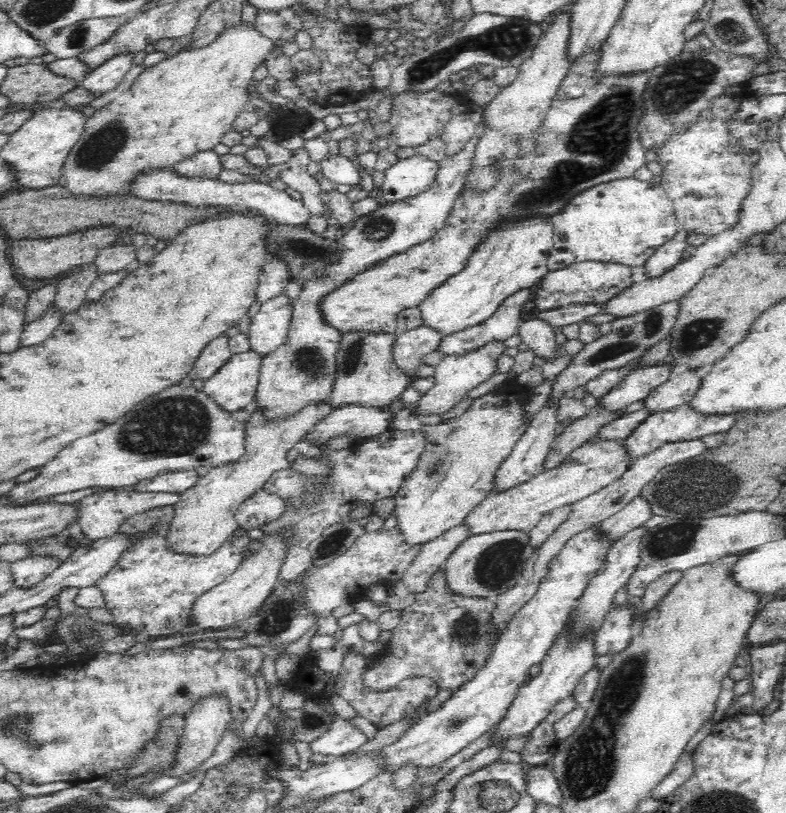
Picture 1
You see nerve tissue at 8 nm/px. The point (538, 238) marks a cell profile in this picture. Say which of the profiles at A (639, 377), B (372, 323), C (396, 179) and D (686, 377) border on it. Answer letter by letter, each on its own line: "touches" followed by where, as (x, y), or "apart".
A: apart
B: touches (477, 248)
C: apart
D: apart

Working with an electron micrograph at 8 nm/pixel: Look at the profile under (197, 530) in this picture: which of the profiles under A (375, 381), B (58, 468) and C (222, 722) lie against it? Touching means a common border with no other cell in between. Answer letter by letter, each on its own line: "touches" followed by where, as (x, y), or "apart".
A: touches (330, 402)
B: touches (240, 454)
C: apart

